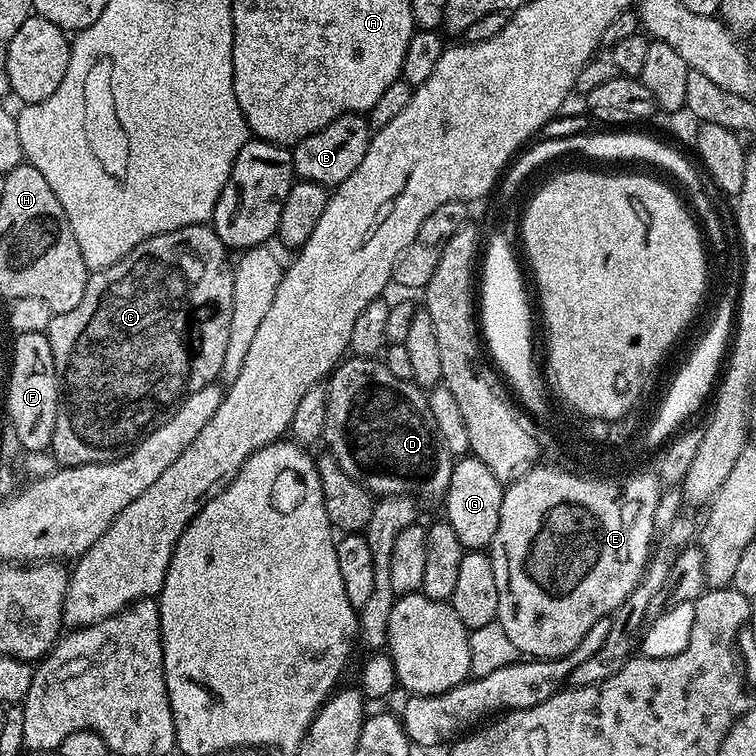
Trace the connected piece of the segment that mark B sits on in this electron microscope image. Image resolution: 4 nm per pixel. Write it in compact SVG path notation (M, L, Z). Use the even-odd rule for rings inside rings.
M347 112L345 116L339 116L337 120L330 122L330 126L302 138L291 149L293 173L302 180L318 182L325 186L338 185L346 178L350 178L350 174L354 174L354 170L358 170L358 162L362 162L362 158L366 158L366 150L370 146L373 135L373 129L369 128L367 119L363 115Z

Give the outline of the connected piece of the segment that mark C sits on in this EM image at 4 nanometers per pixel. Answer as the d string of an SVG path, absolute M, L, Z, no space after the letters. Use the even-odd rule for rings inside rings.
M208 224L182 226L178 230L170 230L143 240L141 244L134 246L134 250L130 250L130 254L126 254L126 258L114 262L108 268L95 269L86 282L86 294L82 294L82 302L78 302L74 310L53 315L46 335L50 350L54 354L56 375L60 377L62 385L62 399L54 422L54 438L50 452L60 466L73 468L79 464L107 464L110 460L120 459L156 427L163 408L181 404L187 396L194 394L194 390L202 390L202 386L217 383L222 362L226 358L226 342L230 342L230 314L234 298L232 265L229 249L224 247L215 228Z

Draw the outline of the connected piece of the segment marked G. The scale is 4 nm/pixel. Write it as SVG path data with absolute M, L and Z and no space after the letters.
M474 455L459 457L453 463L450 474L450 486L444 492L442 505L446 522L454 526L454 534L458 534L458 542L466 550L484 550L491 545L494 534L498 534L498 518L502 514L502 498L505 485L494 478L490 466Z

